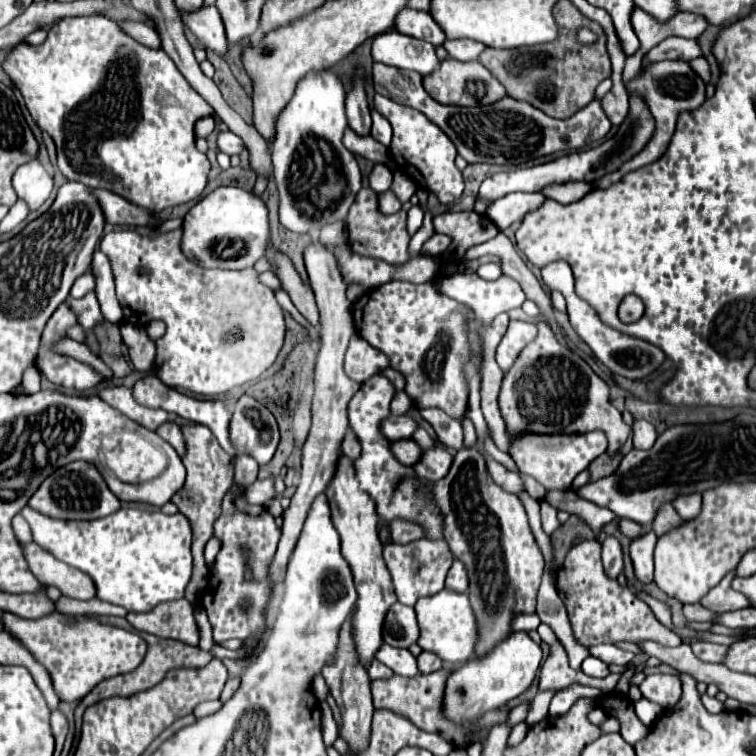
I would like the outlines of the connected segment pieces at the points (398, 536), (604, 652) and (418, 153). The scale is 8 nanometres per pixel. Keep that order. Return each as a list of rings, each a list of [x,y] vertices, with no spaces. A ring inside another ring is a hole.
[[[394,520],[392,524],[392,540],[396,544],[408,544],[412,540],[418,540],[424,536],[420,526],[414,526],[412,522],[404,522],[404,520]]]
[[[596,644],[596,646],[590,646],[588,650],[590,650],[590,654],[592,654],[594,658],[600,658],[600,660],[606,662],[606,664],[626,666],[626,664],[634,658],[632,652],[626,652],[626,650],[618,648],[616,644]]]
[[[380,94],[374,96],[374,106],[392,124],[394,136],[390,144],[390,154],[394,156],[394,160],[400,160],[402,164],[404,162],[416,164],[416,170],[420,174],[420,186],[424,186],[428,192],[434,192],[438,200],[444,204],[456,202],[462,196],[464,178],[462,178],[462,172],[454,166],[456,146],[452,144],[452,140],[436,124],[426,120],[422,112],[414,108],[396,104],[394,100],[380,96]]]

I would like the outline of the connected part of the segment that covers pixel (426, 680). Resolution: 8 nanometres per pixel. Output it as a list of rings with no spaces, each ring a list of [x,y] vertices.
[[[438,670],[438,672],[432,672],[432,674],[418,674],[416,678],[402,678],[402,676],[392,676],[392,678],[386,678],[386,680],[372,680],[372,698],[374,698],[374,708],[386,708],[386,710],[392,710],[394,714],[400,714],[404,718],[408,718],[414,726],[418,726],[420,730],[426,730],[426,732],[436,732],[440,734],[442,738],[446,738],[448,742],[452,742],[454,748],[466,748],[468,742],[468,736],[478,730],[478,728],[492,728],[494,724],[506,720],[508,716],[508,710],[506,708],[500,708],[500,710],[494,710],[490,714],[486,714],[474,728],[470,730],[460,730],[456,726],[452,726],[450,722],[446,722],[442,718],[442,694],[444,694],[444,684],[446,684],[446,678],[448,678],[448,670]]]

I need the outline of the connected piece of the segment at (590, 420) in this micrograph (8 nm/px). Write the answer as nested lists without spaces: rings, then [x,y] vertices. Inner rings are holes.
[[[538,324],[536,340],[530,342],[526,350],[520,352],[518,360],[504,376],[500,396],[498,396],[498,406],[508,430],[514,430],[514,434],[520,434],[522,430],[532,430],[538,434],[584,434],[590,430],[604,430],[610,444],[608,452],[618,452],[618,448],[626,442],[626,438],[632,432],[632,426],[628,426],[622,420],[622,414],[616,408],[612,408],[608,400],[606,382],[598,378],[594,370],[576,352],[560,344],[548,324]]]

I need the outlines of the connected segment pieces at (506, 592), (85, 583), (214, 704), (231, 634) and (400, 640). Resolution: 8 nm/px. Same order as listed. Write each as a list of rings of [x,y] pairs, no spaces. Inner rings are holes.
[[[476,446],[458,450],[446,478],[436,482],[434,498],[444,516],[444,538],[452,554],[468,568],[470,604],[476,620],[480,620],[476,656],[484,656],[496,642],[510,634],[510,618],[514,614],[536,612],[544,558],[532,536],[520,498],[502,490],[492,480],[486,458]]]
[[[34,542],[23,544],[23,552],[30,572],[44,586],[56,586],[64,596],[76,600],[90,600],[96,596],[96,586],[88,574],[70,568],[64,562],[56,562]]]
[[[212,700],[212,702],[202,702],[196,710],[194,710],[194,716],[196,718],[202,718],[202,716],[210,716],[214,714],[218,708],[222,708],[222,702],[220,700]]]
[[[228,490],[222,502],[222,514],[214,522],[214,536],[220,540],[220,552],[214,562],[214,570],[208,576],[208,586],[204,596],[200,598],[202,608],[208,612],[208,620],[214,630],[214,642],[226,642],[232,638],[248,640],[252,636],[264,638],[268,632],[266,624],[266,606],[272,596],[272,578],[270,578],[270,562],[274,560],[276,546],[280,540],[280,530],[276,528],[274,516],[266,512],[264,506],[254,506],[246,502],[244,494]],[[242,548],[248,548],[252,554],[252,580],[244,578],[246,558]],[[250,600],[250,608],[242,610],[240,604]]]
[[[396,602],[386,614],[382,636],[384,642],[394,648],[410,648],[420,636],[416,612],[410,606],[402,606],[400,602]]]

